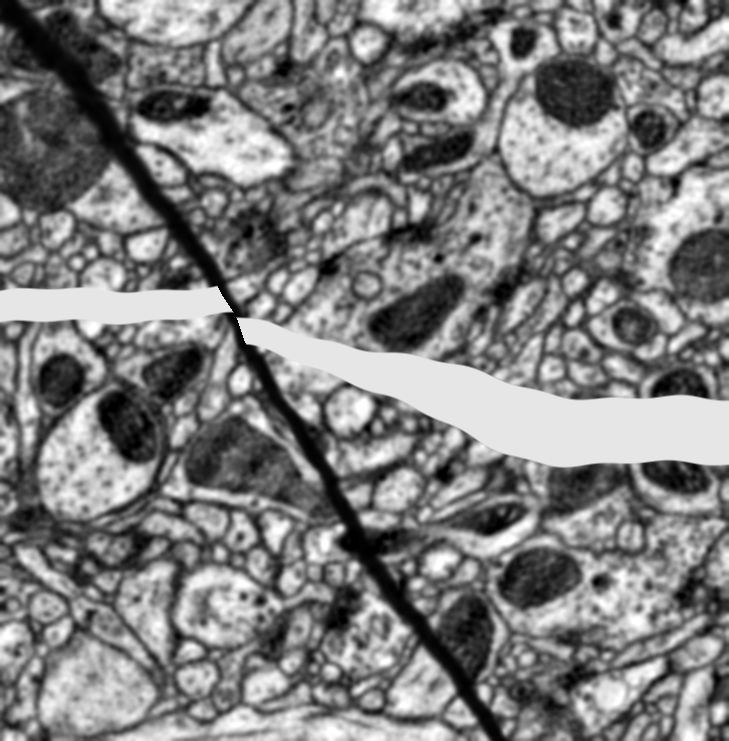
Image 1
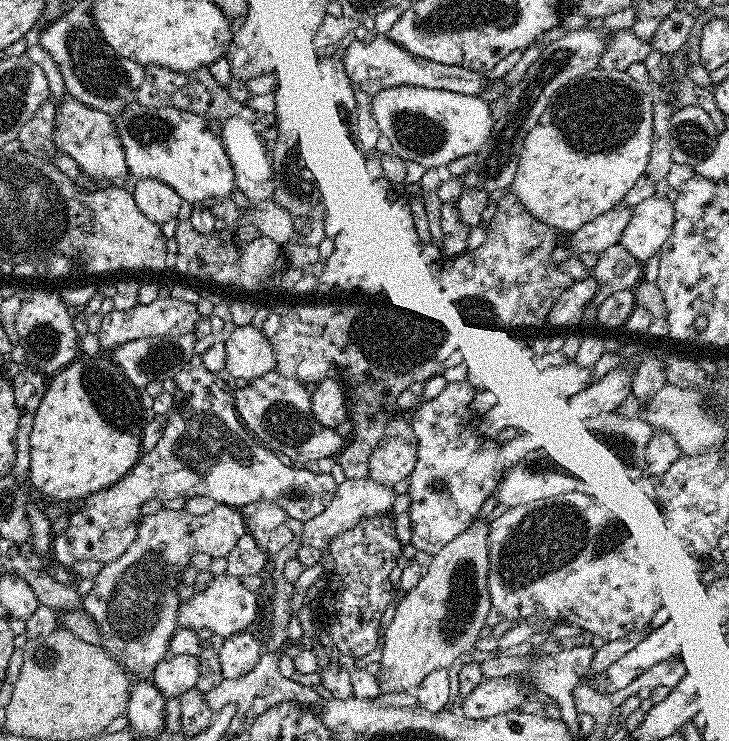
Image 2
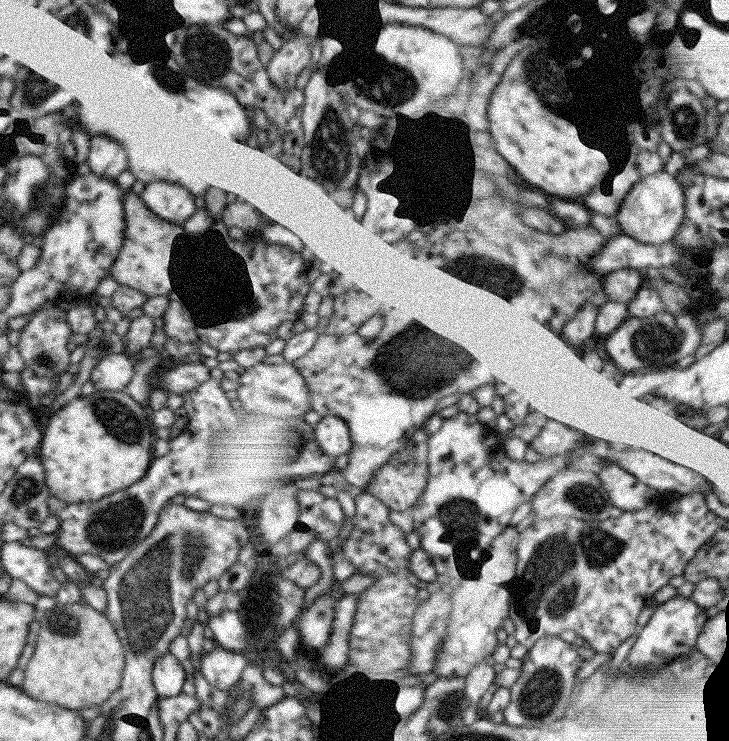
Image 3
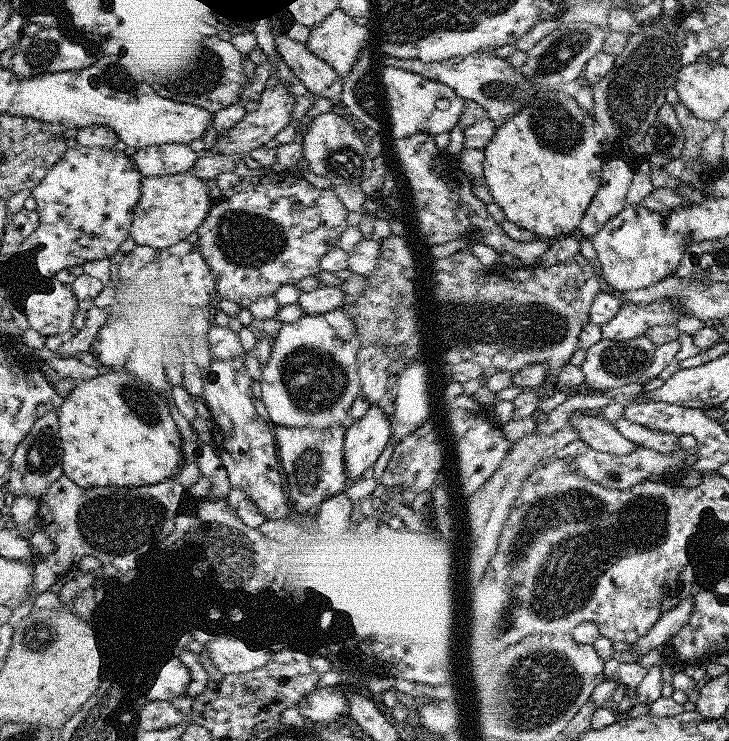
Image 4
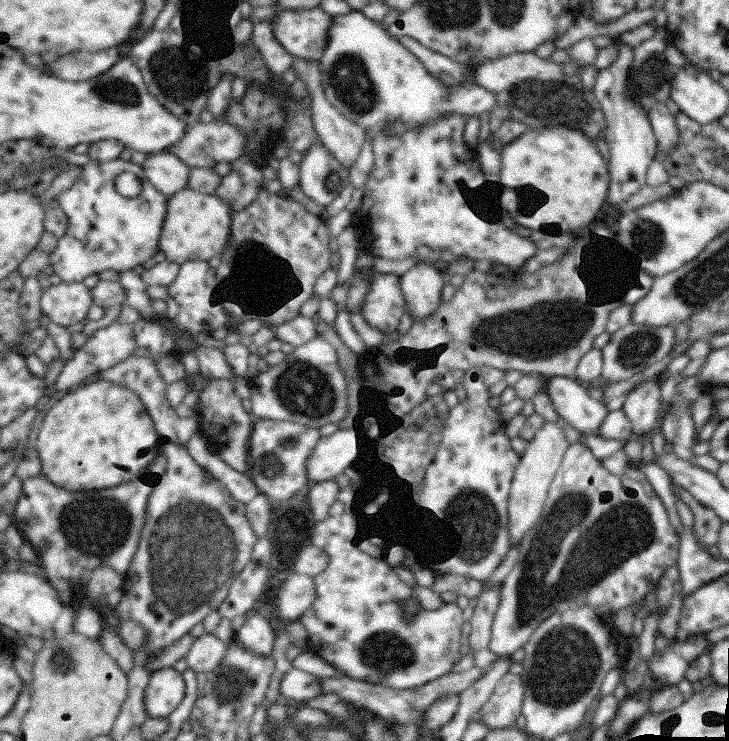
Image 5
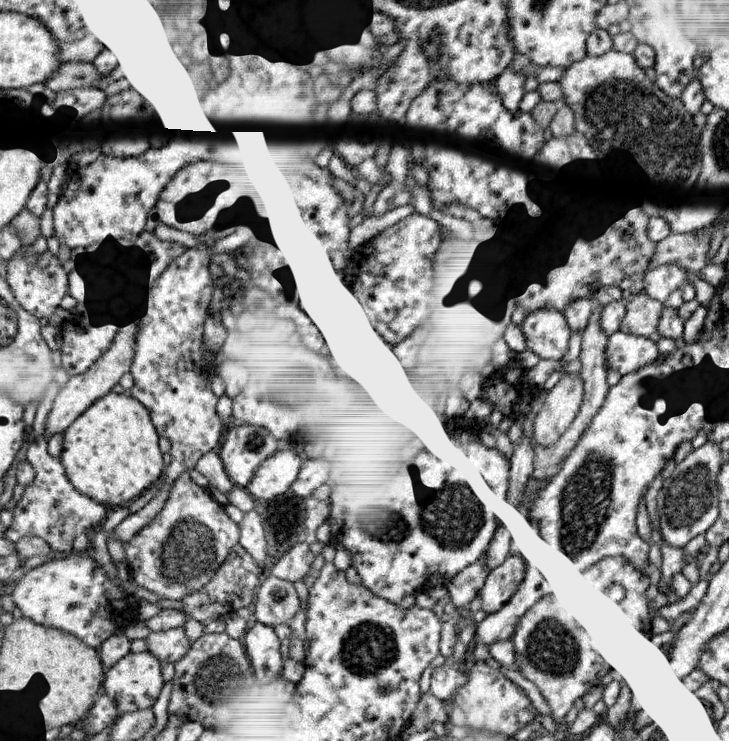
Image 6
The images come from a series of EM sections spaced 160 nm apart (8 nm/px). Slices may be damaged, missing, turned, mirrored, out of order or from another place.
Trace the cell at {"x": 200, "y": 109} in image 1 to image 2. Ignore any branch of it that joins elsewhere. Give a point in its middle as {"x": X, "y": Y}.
{"x": 170, "y": 144}

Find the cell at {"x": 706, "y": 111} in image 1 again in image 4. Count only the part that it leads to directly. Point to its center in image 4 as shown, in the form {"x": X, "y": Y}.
{"x": 706, "y": 91}

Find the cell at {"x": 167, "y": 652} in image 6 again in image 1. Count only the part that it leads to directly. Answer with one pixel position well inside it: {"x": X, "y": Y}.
{"x": 264, "y": 680}

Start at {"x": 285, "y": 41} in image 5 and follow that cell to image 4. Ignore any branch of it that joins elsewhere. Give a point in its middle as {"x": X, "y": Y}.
{"x": 339, "y": 42}

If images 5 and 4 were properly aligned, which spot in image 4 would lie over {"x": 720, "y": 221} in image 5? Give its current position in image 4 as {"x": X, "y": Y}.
{"x": 700, "y": 241}

